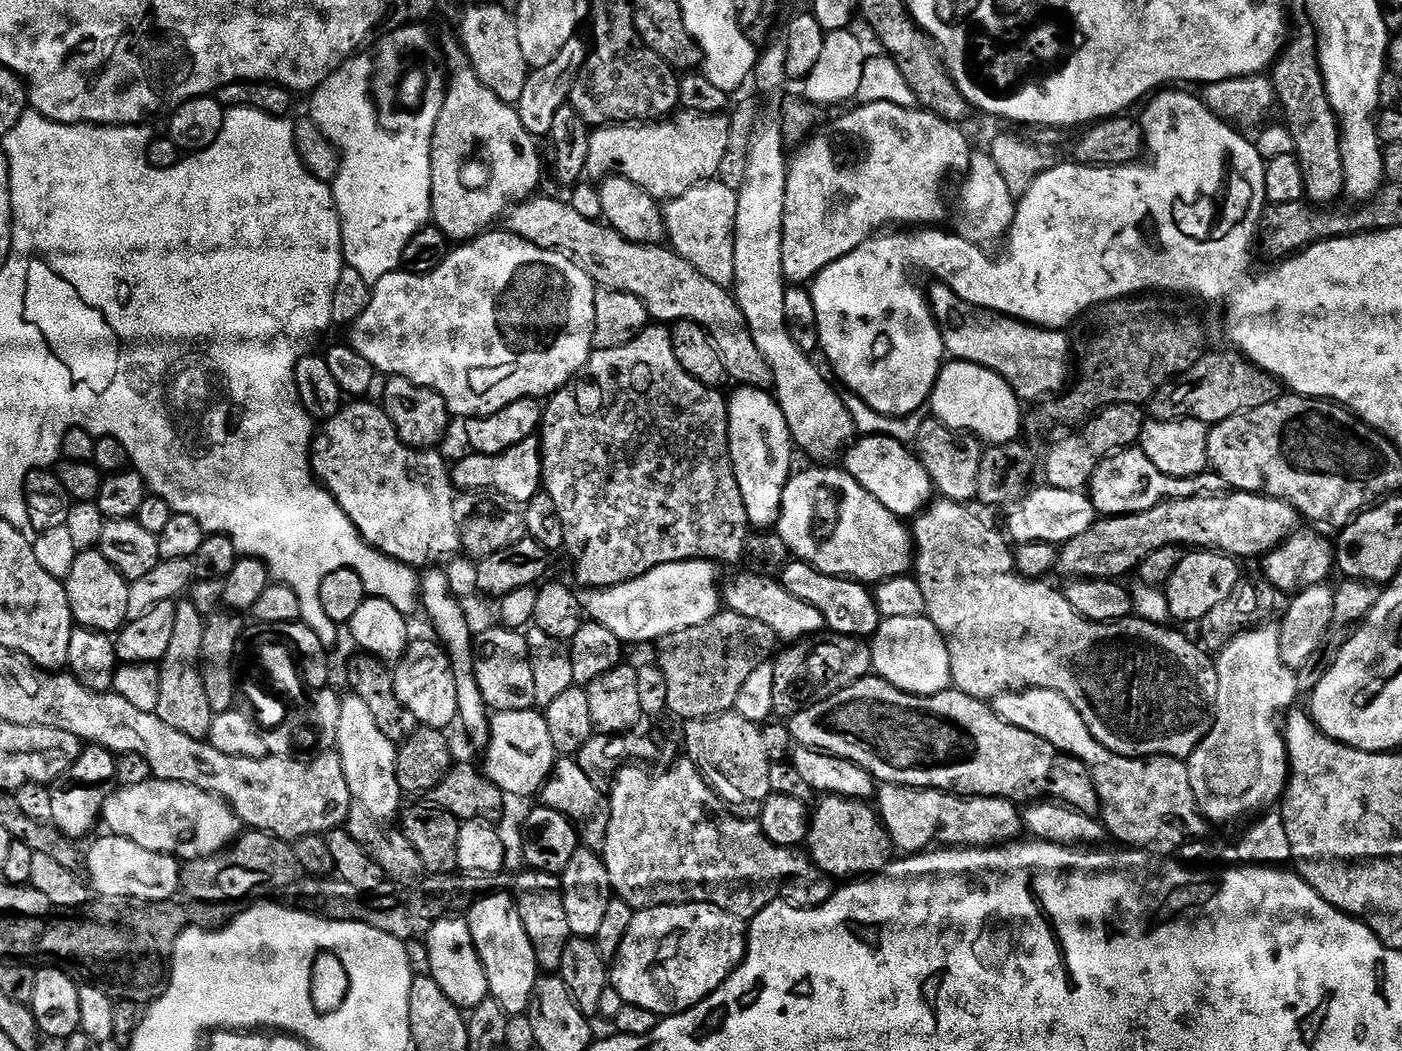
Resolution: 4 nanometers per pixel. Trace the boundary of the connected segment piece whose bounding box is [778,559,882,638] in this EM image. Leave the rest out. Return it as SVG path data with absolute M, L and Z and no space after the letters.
M793 559L786 565L778 580L786 590L790 590L790 594L794 594L794 598L802 598L802 602L810 602L810 606L814 606L814 610L822 614L825 625L831 631L843 636L861 638L871 638L876 635L882 617L869 585L859 580L849 580L846 576L831 576L819 572L803 560L797 559Z

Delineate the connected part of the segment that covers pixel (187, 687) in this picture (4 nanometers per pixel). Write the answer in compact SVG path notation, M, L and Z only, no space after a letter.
M181 599L176 606L174 635L170 647L158 664L160 693L155 714L162 718L162 722L166 722L166 726L174 726L174 730L182 730L182 734L195 740L207 740L214 715L210 710L210 702L206 699L206 686L200 673L204 658L202 638L205 619L202 614L198 614L198 609L193 606L191 599Z

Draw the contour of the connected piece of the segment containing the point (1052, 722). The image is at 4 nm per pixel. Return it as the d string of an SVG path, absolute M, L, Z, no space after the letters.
M1025 688L1023 690L1009 690L997 696L994 701L996 713L1010 726L1018 726L1022 730L1030 730L1030 734L1038 734L1038 738L1046 738L1046 742L1050 742L1050 746L1054 746L1060 752L1064 752L1067 756L1073 756L1088 768L1088 773L1092 775L1094 786L1098 790L1098 798L1100 799L1099 819L1104 821L1104 827L1107 828L1109 837L1114 841L1121 840L1121 845L1131 846L1136 850L1143 850L1153 854L1172 854L1179 850L1188 840L1194 840L1205 835L1204 827L1206 821L1200 815L1200 807L1196 805L1194 798L1194 790L1190 790L1190 774L1188 773L1188 765L1185 761L1175 760L1173 756L1149 756L1147 758L1133 758L1130 756L1119 756L1110 750L1106 750L1106 746L1102 746L1102 742L1098 742L1094 738L1094 734L1090 734L1090 730L1086 726L1086 722L1082 722L1082 714L1078 714L1078 710L1074 710L1074 706L1070 706L1070 702L1066 702L1066 698L1062 698L1062 694L1058 694L1054 690L1046 690L1045 688Z

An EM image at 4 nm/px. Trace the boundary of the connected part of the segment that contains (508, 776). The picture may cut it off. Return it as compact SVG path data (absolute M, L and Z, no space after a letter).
M536 710L526 712L497 712L491 717L490 738L483 753L483 771L509 797L532 796L543 789L556 765L558 753L550 738L546 718Z

